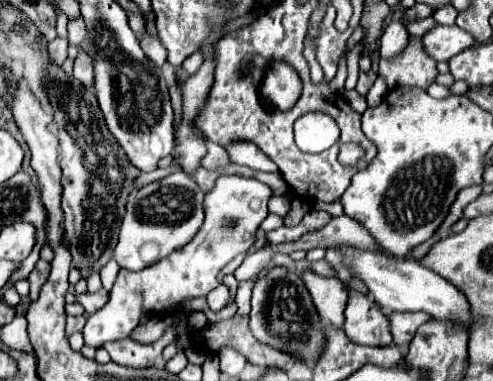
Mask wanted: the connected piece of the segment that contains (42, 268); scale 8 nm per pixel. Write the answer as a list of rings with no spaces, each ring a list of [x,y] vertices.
[[[38,260],[36,268],[34,268],[34,270],[32,270],[32,274],[28,276],[28,282],[30,282],[30,298],[32,298],[32,300],[36,300],[36,298],[38,298],[40,286],[46,282],[48,272],[50,272],[50,264],[48,264],[48,262],[44,262],[44,260]]]

